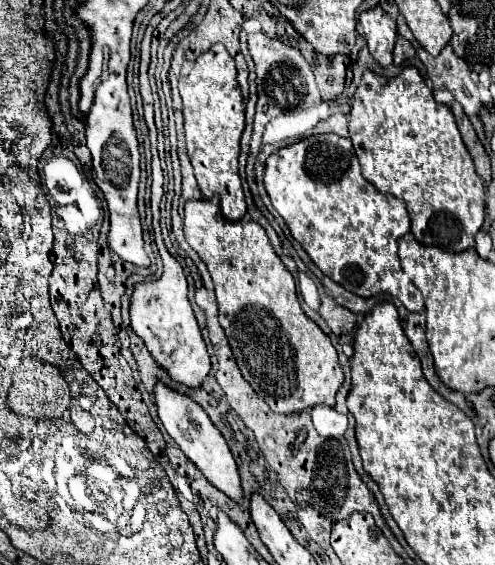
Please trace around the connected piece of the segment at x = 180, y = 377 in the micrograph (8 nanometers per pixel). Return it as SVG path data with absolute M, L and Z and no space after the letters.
M152 149L152 215L154 215L154 241L160 249L160 257L164 261L164 269L160 279L136 283L134 293L130 299L130 319L132 329L138 333L152 357L172 375L172 379L188 385L188 387L200 387L204 377L210 371L210 355L204 343L204 337L200 333L198 321L194 317L194 311L188 303L188 289L186 289L186 275L182 271L182 265L168 253L164 247L162 235L160 235L160 223L158 223L158 207L162 197L162 169L156 149Z

